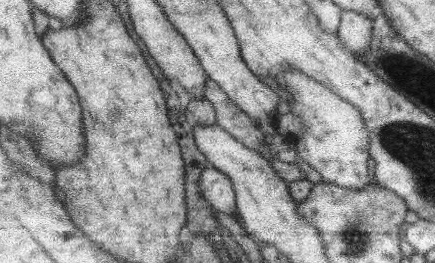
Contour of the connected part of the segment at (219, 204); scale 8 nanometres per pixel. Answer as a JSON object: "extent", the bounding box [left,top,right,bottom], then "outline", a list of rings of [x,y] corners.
{"extent":[198,165,235,216],"outline":[[[208,165],[201,170],[198,184],[202,198],[213,210],[235,216],[234,191],[229,178]]]}

